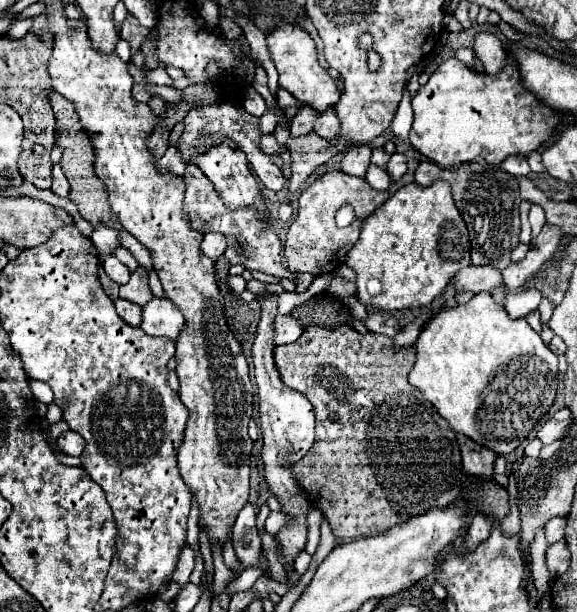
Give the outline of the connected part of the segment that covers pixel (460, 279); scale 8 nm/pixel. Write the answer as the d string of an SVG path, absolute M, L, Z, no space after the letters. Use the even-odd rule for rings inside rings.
M469 265L455 275L455 285L457 285L457 291L471 291L471 293L487 291L487 293L491 293L493 289L503 285L503 277L501 277L501 271L493 269L491 265L485 265L485 267Z

